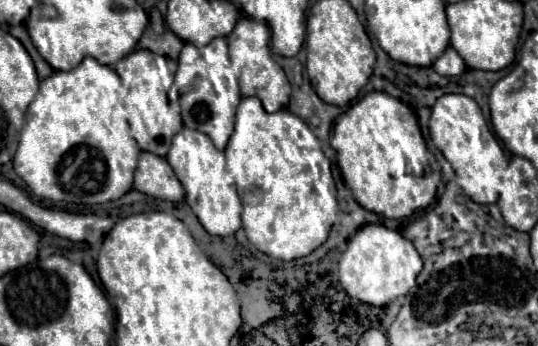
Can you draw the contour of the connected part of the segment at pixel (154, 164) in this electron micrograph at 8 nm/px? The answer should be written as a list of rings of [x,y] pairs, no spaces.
[[[152,153],[140,155],[134,189],[164,201],[180,201],[184,197],[184,187],[176,179],[168,161]]]

